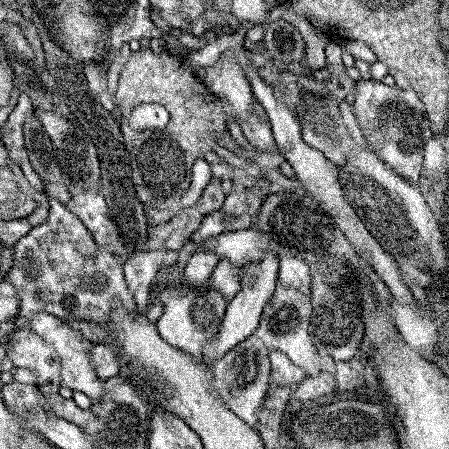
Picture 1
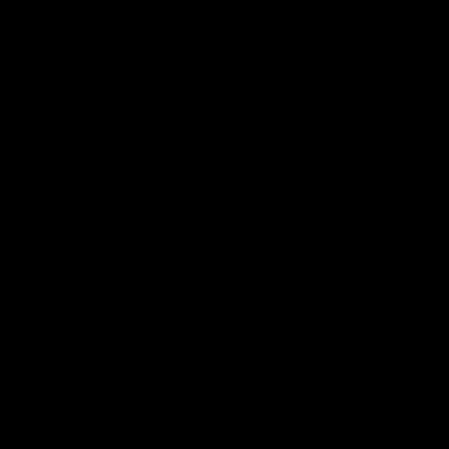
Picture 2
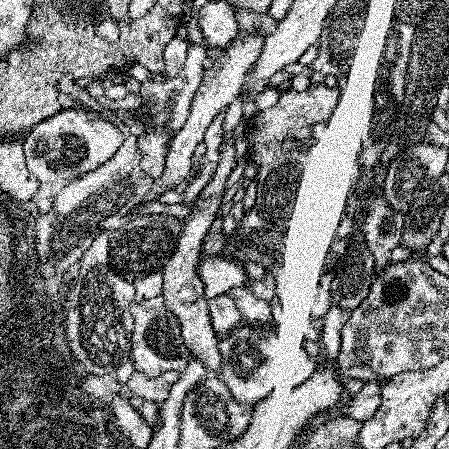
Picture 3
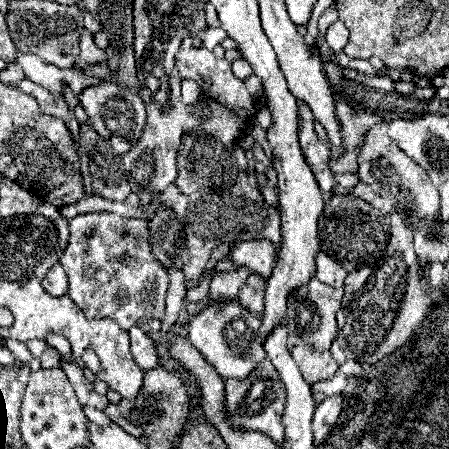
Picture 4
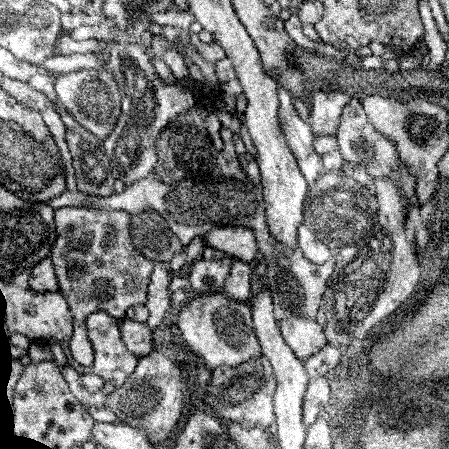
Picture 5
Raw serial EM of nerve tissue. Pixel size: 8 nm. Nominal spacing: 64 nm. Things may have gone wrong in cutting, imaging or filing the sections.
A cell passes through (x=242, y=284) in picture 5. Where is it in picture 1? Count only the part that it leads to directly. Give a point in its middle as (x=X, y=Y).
(x=227, y=277)

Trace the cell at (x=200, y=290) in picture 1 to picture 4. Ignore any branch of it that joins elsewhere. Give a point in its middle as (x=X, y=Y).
(x=228, y=337)

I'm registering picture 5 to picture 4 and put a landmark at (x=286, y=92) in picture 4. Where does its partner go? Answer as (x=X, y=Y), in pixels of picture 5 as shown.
(x=261, y=74)

